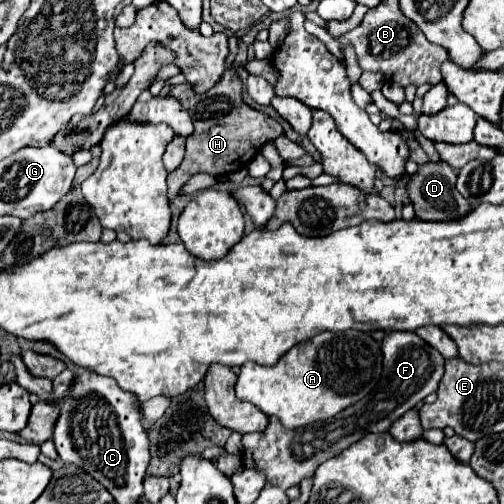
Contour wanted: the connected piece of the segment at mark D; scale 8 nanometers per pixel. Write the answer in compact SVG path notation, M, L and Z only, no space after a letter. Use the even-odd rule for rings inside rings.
M444 160L426 162L426 164L418 166L418 172L410 176L406 190L408 190L410 202L414 206L414 212L420 220L434 220L434 222L436 220L454 220L454 218L468 214L468 210L470 210L468 200L462 198L460 192L456 190L456 172Z

